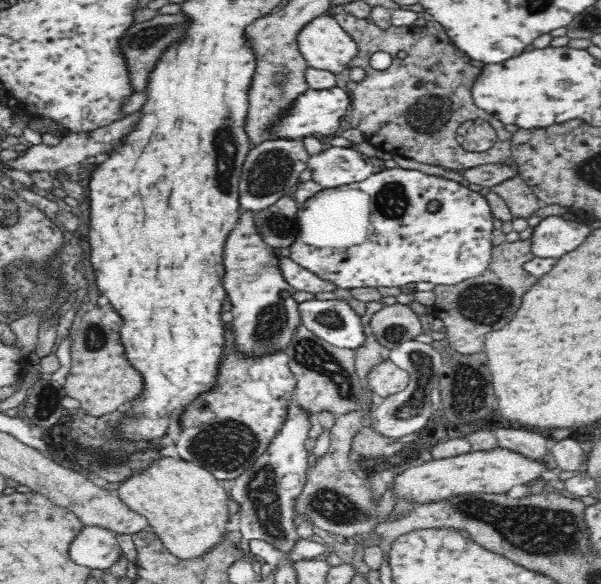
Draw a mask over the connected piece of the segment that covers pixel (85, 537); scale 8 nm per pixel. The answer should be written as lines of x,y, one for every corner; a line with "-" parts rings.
83,526
69,546
69,557
77,564
93,568
111,567
123,553
111,530
99,526

